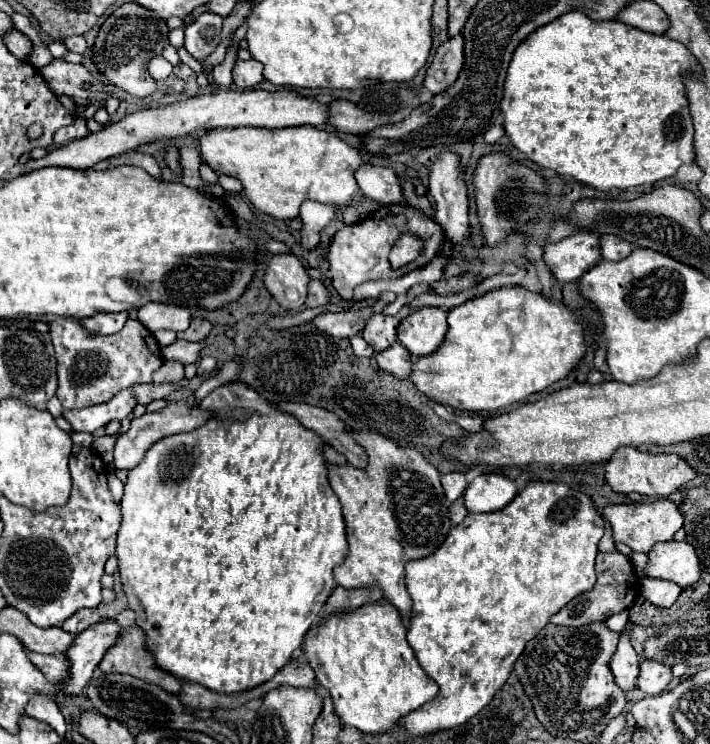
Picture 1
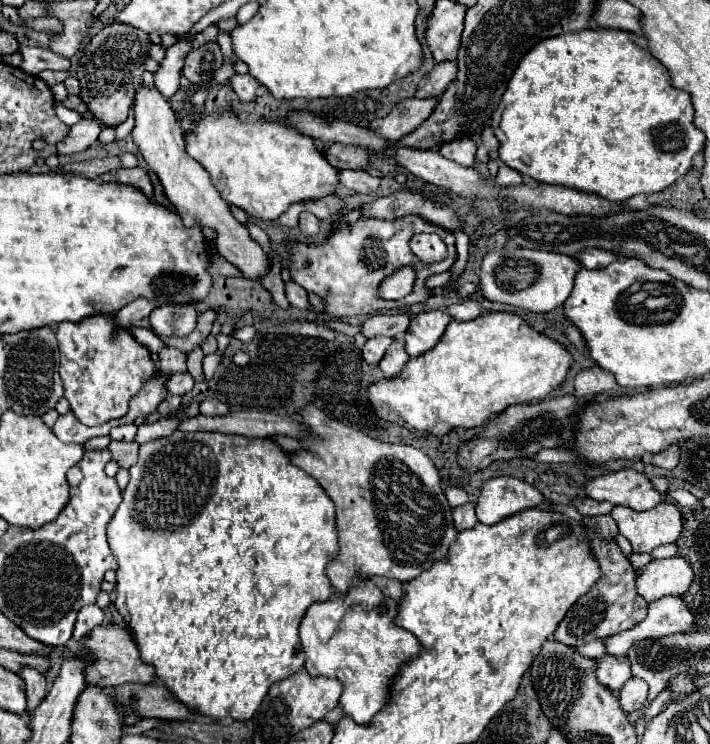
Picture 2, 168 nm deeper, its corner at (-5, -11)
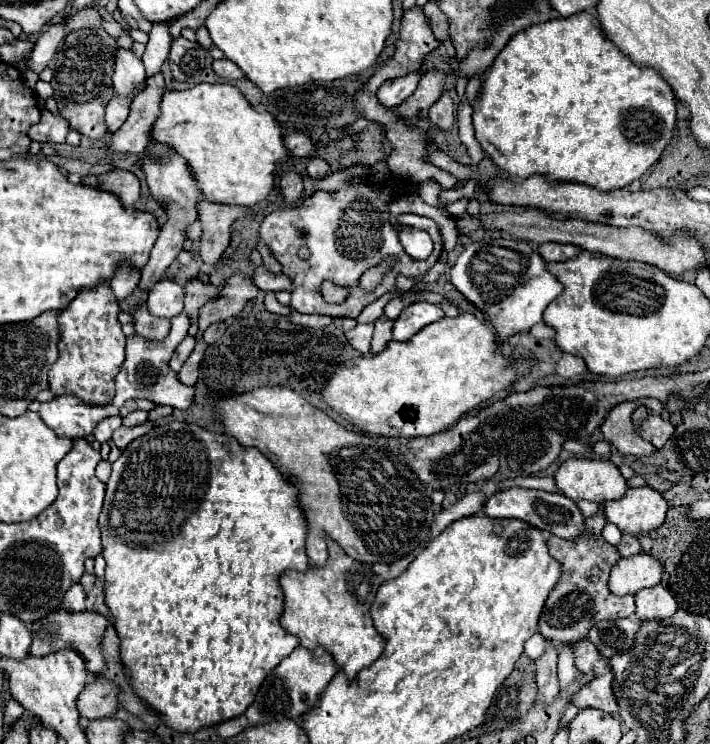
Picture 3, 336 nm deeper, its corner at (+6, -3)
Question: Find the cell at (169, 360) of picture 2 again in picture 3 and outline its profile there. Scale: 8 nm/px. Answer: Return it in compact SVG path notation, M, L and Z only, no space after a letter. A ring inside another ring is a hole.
M138 302L134 306L132 316L134 316L134 328L136 328L136 332L140 332L144 338L164 340L164 336L170 332L170 322L152 316L148 312L146 302Z

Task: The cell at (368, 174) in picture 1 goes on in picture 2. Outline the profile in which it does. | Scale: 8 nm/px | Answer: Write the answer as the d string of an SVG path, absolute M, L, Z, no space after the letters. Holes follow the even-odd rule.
M341 170L341 184L359 194L375 194L379 190L381 178L375 178L365 170Z

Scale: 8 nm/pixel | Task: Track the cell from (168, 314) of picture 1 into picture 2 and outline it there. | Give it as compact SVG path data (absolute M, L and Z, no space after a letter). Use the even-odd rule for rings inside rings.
M167 304L167 308L155 308L149 314L149 326L159 336L189 336L195 330L195 308L183 306L175 308Z

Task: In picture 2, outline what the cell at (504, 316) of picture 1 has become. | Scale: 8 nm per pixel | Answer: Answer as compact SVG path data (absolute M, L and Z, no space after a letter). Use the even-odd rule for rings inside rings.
M489 312L469 322L451 320L447 332L443 334L443 340L431 352L411 358L407 362L407 368L403 370L403 376L371 384L369 400L375 406L375 410L397 412L399 418L415 430L433 432L441 436L457 426L481 426L489 418L501 414L505 408L513 404L527 404L531 400L547 398L565 382L571 364L573 356L569 354L569 350L563 344L551 340L547 334L531 328L521 314Z

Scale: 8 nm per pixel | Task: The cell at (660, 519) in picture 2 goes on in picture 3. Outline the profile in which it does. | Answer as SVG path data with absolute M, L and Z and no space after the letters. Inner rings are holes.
M650 486L628 488L618 500L604 504L606 520L616 524L622 532L638 536L662 526L668 506L660 492Z

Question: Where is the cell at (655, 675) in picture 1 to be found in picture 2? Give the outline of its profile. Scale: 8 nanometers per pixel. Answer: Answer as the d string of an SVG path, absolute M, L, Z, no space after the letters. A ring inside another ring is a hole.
M639 678L627 680L627 684L619 692L619 704L621 704L621 708L625 712L633 712L633 710L641 708L641 704L647 698L647 692L649 692L649 686L647 686L645 680L639 680Z

